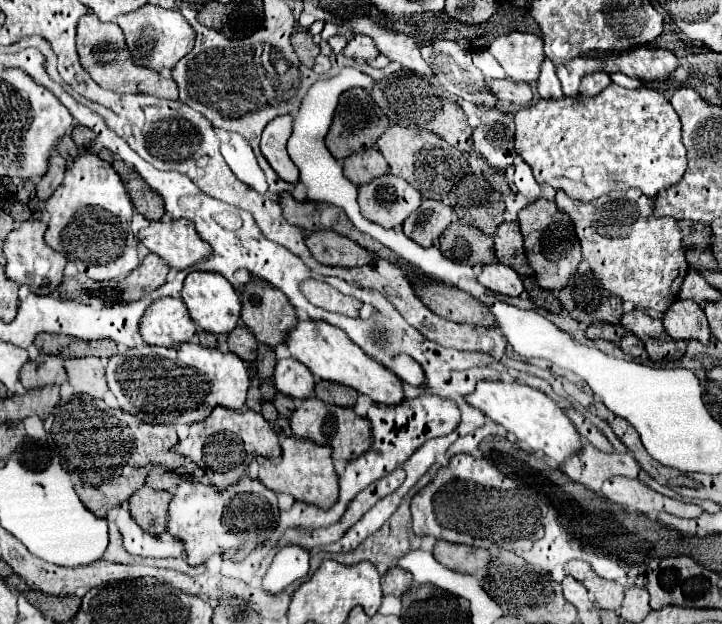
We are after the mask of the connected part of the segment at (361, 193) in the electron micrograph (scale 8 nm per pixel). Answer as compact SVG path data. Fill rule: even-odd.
M388 172L358 188L358 204L370 222L384 228L396 228L414 210L418 210L422 204L422 194L418 194L414 186L406 184L404 178Z

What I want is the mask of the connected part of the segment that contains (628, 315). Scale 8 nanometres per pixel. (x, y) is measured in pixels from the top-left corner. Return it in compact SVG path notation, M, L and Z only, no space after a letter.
M636 308L630 310L630 312L624 312L620 322L622 322L624 328L632 330L640 338L658 338L664 332L664 326L662 326L660 318L654 320L648 312L636 310Z

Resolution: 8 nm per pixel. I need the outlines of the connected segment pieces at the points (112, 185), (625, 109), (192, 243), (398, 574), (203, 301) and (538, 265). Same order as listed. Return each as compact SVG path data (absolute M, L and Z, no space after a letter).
M84 150L76 158L72 158L72 162L68 164L68 168L64 172L62 184L44 202L44 208L50 214L48 230L44 234L46 242L56 252L60 252L68 260L72 260L76 264L76 268L84 276L88 276L92 280L100 280L100 282L104 282L104 280L116 280L116 278L122 280L122 278L126 278L138 266L136 238L134 238L132 228L130 228L132 200L130 200L130 196L128 196L128 192L126 192L120 176L112 168L112 164L104 162L98 154L92 154L90 150Z
M618 84L606 86L598 96L574 96L562 100L538 100L518 110L516 118L516 152L532 168L538 184L548 184L554 190L564 190L570 198L590 202L614 190L638 188L654 198L662 188L674 186L686 170L686 148L680 140L680 120L672 104L652 88L636 90Z
M186 218L170 222L154 220L148 228L140 230L138 238L150 252L164 258L176 270L184 270L212 254L210 246L198 238L194 224Z
M390 568L384 576L382 576L382 590L384 594L394 594L394 596L402 596L412 584L410 572L402 570L402 568Z
M194 270L186 276L184 288L182 288L182 300L188 306L190 318L206 332L210 334L228 334L234 330L234 326L240 320L240 298L232 284L222 276L214 272L202 272Z
M540 198L520 210L518 224L524 236L524 252L526 252L528 264L534 270L536 282L546 290L560 290L568 286L570 276L576 272L582 260L580 242L574 234L574 224L570 222L570 216L560 214L556 202Z

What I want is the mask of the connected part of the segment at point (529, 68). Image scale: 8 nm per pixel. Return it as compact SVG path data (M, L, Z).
M510 32L498 36L488 46L488 52L514 82L536 82L540 64L546 58L542 50L542 38L532 32Z

